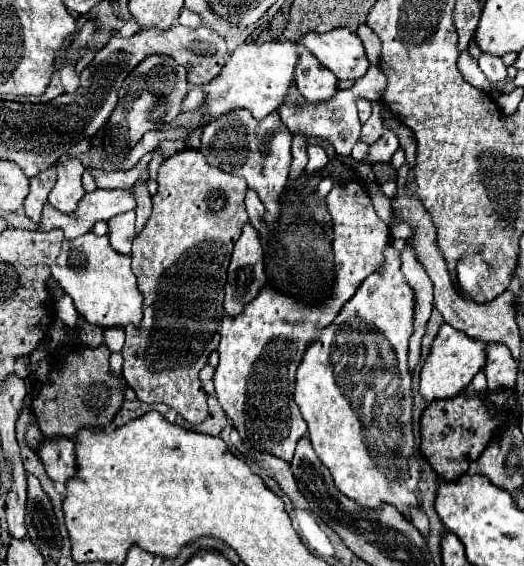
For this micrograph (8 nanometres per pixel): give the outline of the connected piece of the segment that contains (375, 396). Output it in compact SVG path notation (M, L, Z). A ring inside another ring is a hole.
M389 244L385 262L377 274L367 276L353 298L341 308L337 318L321 330L321 336L301 360L297 370L295 402L309 428L309 442L321 462L329 468L335 486L357 504L379 510L383 504L395 506L407 520L409 510L419 508L419 476L421 468L413 466L413 392L411 374L407 370L407 342L413 332L413 290L401 274L401 252Z

